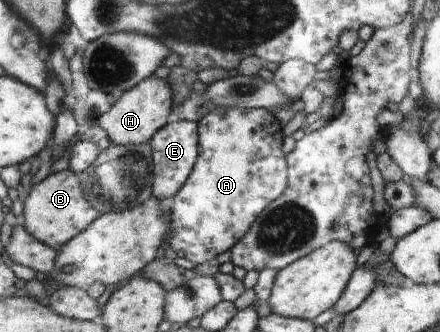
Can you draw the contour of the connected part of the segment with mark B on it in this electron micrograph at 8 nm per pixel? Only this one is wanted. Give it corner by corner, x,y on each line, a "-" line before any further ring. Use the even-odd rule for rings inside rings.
71,169
47,175
31,190
24,201
22,212
24,229
39,242
59,249
85,230
99,213
85,200
79,178

